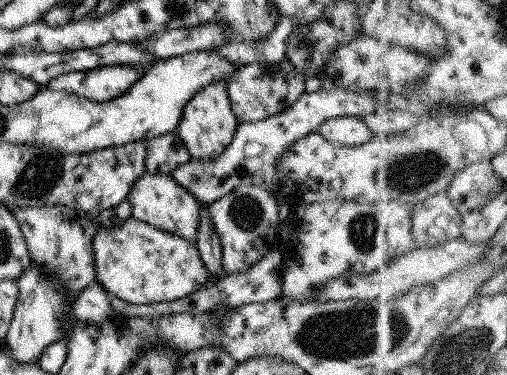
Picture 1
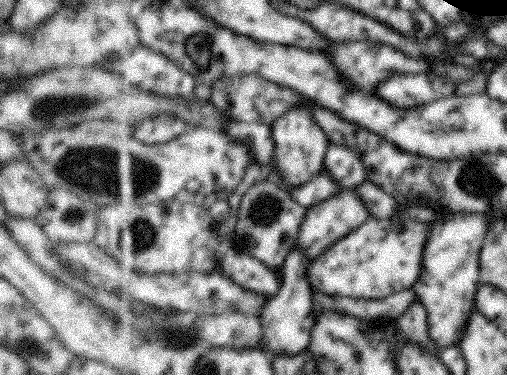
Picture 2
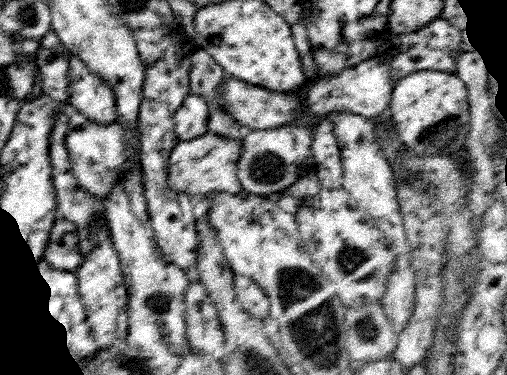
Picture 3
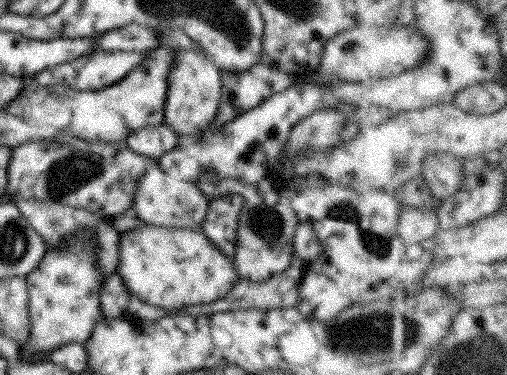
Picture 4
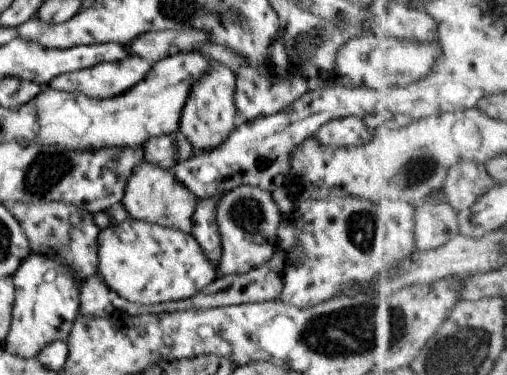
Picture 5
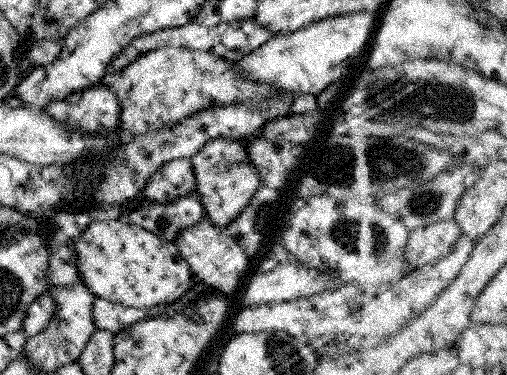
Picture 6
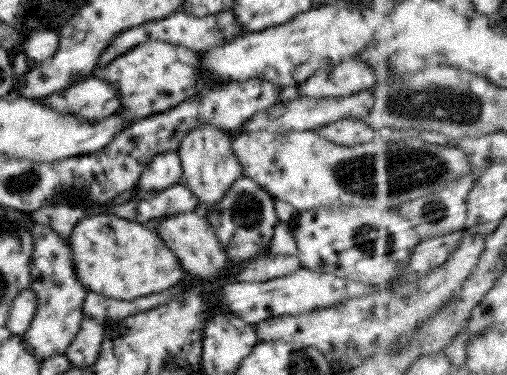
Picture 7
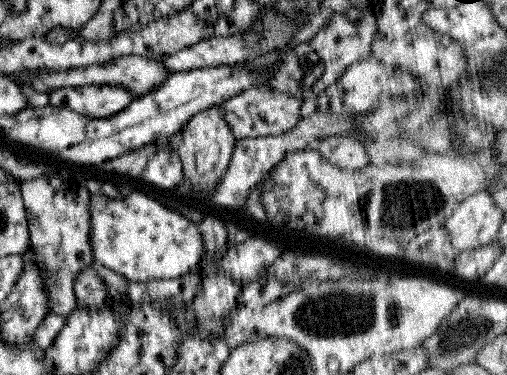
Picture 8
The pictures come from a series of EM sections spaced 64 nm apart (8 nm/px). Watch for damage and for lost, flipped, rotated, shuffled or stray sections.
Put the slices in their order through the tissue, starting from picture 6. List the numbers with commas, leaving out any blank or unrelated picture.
6, 7, 3, 2, 8, 1, 5, 4

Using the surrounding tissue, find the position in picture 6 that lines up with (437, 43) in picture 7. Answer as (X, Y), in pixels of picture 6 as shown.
(423, 37)

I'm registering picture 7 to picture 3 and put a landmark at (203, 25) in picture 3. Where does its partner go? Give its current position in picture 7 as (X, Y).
(88, 226)

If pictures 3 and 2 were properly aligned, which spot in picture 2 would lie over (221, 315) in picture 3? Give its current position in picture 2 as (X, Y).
(158, 97)

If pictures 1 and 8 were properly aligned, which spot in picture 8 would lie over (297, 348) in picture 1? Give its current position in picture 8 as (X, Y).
(293, 330)

